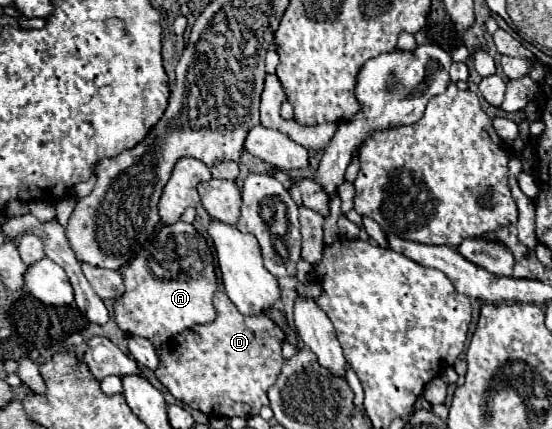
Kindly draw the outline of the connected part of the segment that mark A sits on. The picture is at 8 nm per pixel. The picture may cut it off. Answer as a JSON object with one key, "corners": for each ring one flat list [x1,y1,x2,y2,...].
{"corners":[[177,221,173,225,159,227,153,241,123,269,123,281,125,281,125,293,113,305,115,321,125,333,145,337,155,347,159,347,167,339,179,335,181,331,185,331,197,323,209,323,211,319,215,319,215,307,211,303,211,299,217,291,213,257,211,257,211,251,207,247,205,239,189,223]]}

